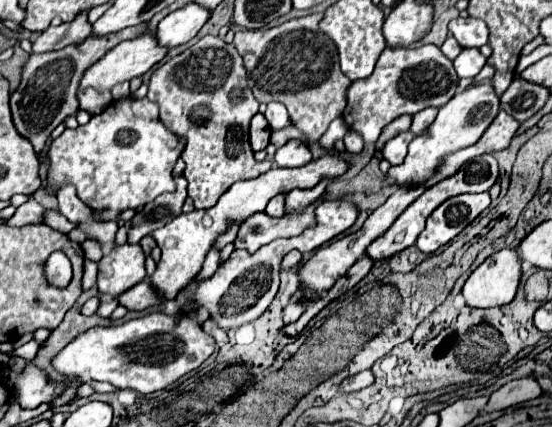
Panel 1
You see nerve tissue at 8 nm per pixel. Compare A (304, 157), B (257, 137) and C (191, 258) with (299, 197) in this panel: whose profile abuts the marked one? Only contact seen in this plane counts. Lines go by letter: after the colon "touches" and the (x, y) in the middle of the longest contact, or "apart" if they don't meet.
A: apart
B: apart
C: touches (308, 188)

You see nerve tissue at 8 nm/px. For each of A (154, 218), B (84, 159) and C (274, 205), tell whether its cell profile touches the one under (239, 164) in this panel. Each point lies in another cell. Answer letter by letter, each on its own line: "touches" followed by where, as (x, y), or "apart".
A: touches (186, 185)
B: touches (166, 126)
C: apart

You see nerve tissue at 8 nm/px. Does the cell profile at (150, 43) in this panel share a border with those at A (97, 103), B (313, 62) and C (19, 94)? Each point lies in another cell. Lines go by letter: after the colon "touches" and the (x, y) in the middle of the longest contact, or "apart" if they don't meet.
A: touches (95, 89)
B: apart
C: touches (104, 55)

